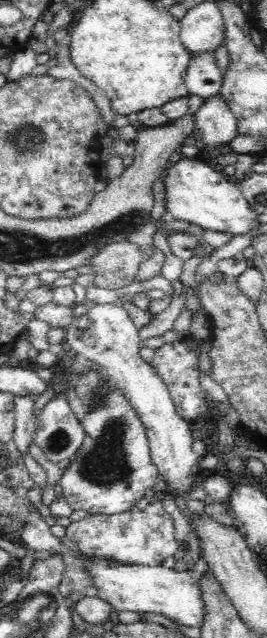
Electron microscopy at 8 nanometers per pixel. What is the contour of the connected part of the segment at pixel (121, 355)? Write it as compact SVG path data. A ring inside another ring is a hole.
M94 305L86 313L86 317L76 318L65 333L64 341L70 345L70 351L100 363L108 371L107 377L114 380L115 385L127 399L127 403L130 403L132 410L142 420L148 434L151 460L166 481L165 494L175 498L175 492L194 491L192 487L199 479L195 470L200 457L192 450L192 443L195 440L190 425L188 420L176 412L170 391L162 378L158 377L154 366L140 357L139 330L128 317L128 313L125 310L118 311L114 305Z

